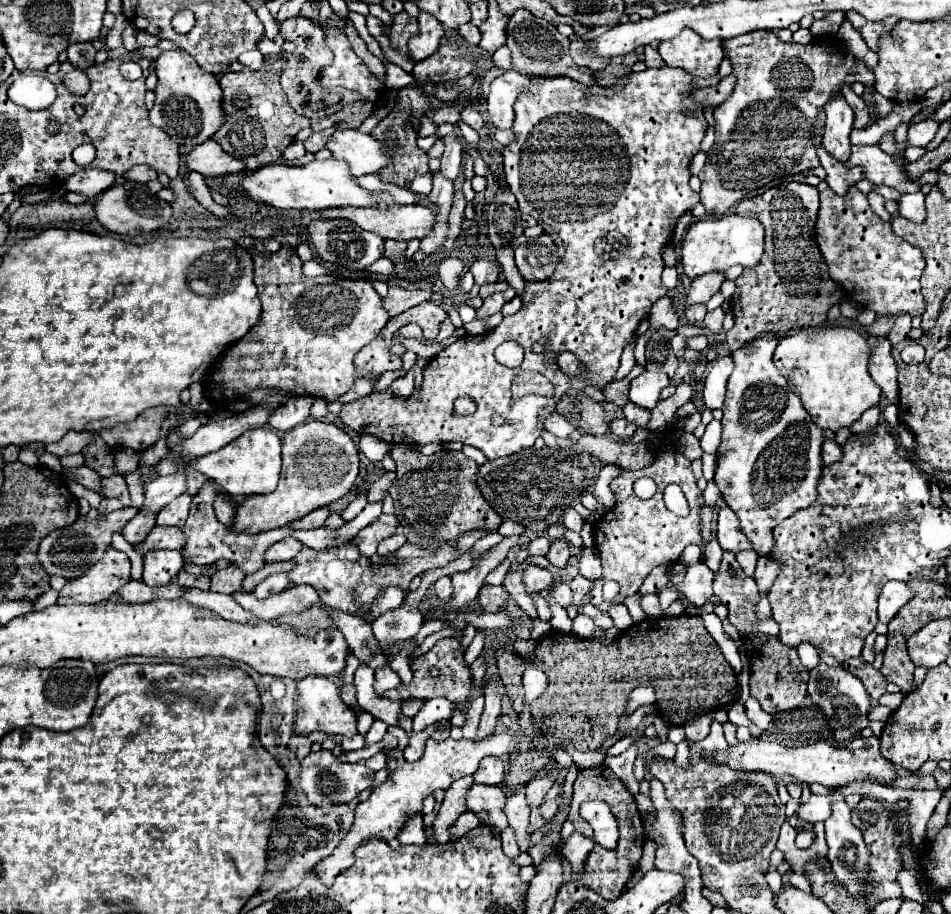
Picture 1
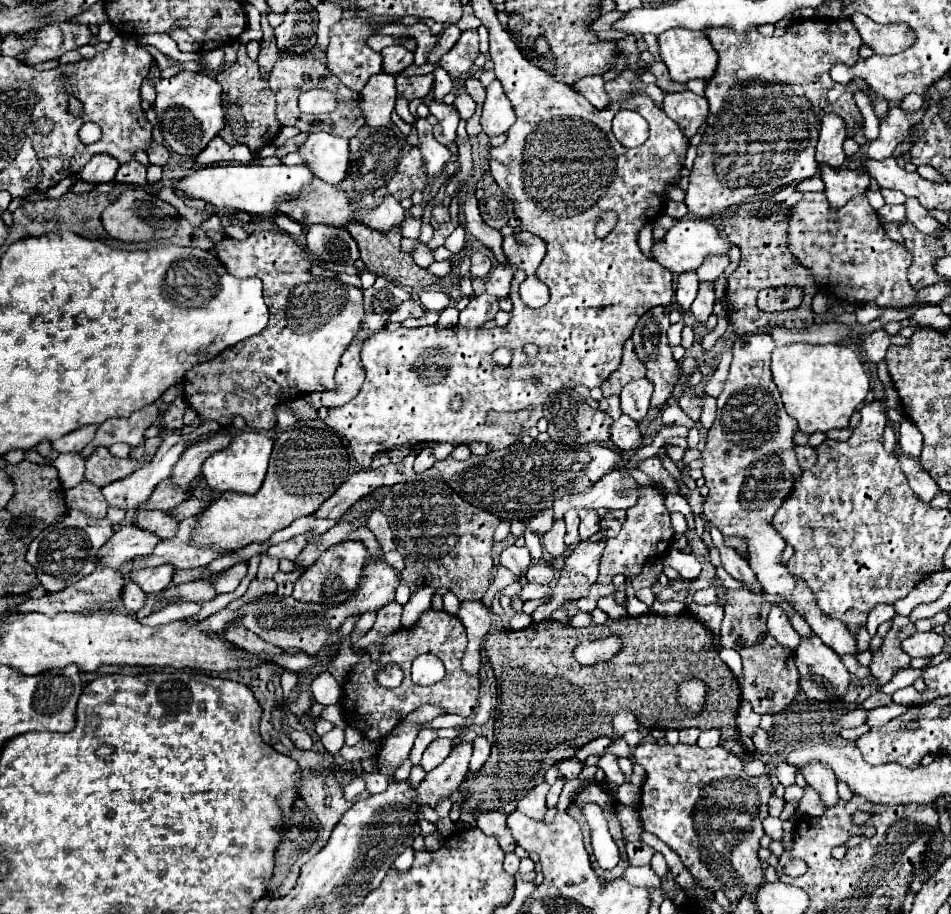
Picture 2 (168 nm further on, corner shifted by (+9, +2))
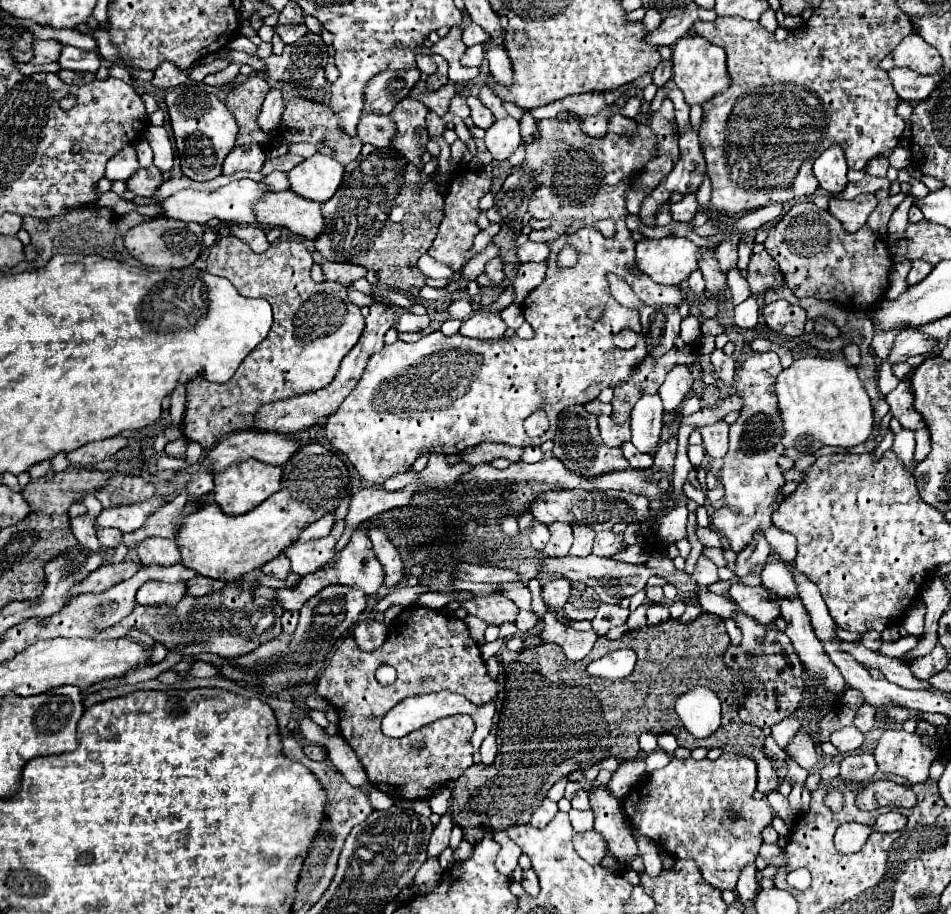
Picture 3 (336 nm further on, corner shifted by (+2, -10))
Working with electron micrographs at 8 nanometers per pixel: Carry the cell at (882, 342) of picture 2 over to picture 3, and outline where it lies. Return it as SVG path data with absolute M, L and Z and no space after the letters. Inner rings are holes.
M909 327L909 329L903 329L903 331L897 335L897 339L895 339L895 343L893 343L891 351L889 351L887 361L889 361L891 365L903 363L903 361L907 361L907 359L913 357L913 355L929 353L931 347L933 347L933 337L923 335L921 331Z

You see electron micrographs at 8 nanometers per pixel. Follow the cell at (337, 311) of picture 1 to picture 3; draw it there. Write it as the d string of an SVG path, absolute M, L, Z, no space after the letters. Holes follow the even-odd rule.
M225 235L211 247L207 257L207 271L229 279L243 297L267 299L273 307L275 321L273 321L271 333L263 339L259 347L255 347L249 353L247 359L243 359L243 363L227 383L217 385L217 383L209 383L203 377L197 377L187 383L187 403L185 403L187 409L183 419L183 433L189 441L197 441L203 449L209 449L217 441L221 441L223 435L255 429L255 415L259 407L267 403L291 399L295 395L319 391L333 381L341 359L355 347L355 341L359 341L365 329L365 319L361 315L361 309L355 303L351 303L351 299L347 297L347 287L339 283L327 283L327 281L315 283L311 279L311 267L313 267L313 259L309 249L297 241L281 241L281 243L269 245L265 253L253 253L251 247L239 237Z

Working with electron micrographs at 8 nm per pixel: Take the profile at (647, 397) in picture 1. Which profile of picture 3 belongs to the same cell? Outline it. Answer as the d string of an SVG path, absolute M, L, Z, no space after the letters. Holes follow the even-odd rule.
M643 395L631 411L631 443L641 453L653 453L663 427L663 405L657 395Z

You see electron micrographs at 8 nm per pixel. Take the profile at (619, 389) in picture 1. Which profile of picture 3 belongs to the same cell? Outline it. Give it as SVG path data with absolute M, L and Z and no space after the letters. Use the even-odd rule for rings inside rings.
M599 415L599 431L601 431L601 439L613 447L619 447L621 443L631 439L629 421L615 423L609 415Z

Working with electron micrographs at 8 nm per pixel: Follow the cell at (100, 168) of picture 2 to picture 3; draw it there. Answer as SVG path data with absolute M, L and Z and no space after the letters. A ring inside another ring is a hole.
M127 145L125 149L121 149L115 157L107 161L105 177L109 181L127 181L137 171L139 171L139 161L137 161L135 149L133 145Z

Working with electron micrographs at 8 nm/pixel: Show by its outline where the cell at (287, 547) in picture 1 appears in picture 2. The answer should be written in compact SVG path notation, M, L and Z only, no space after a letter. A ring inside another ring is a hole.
M300 535L300 537L294 537L290 541L284 541L284 543L278 543L278 545L272 545L268 549L268 555L276 557L276 559L296 559L300 555L300 551L306 547L306 535Z

